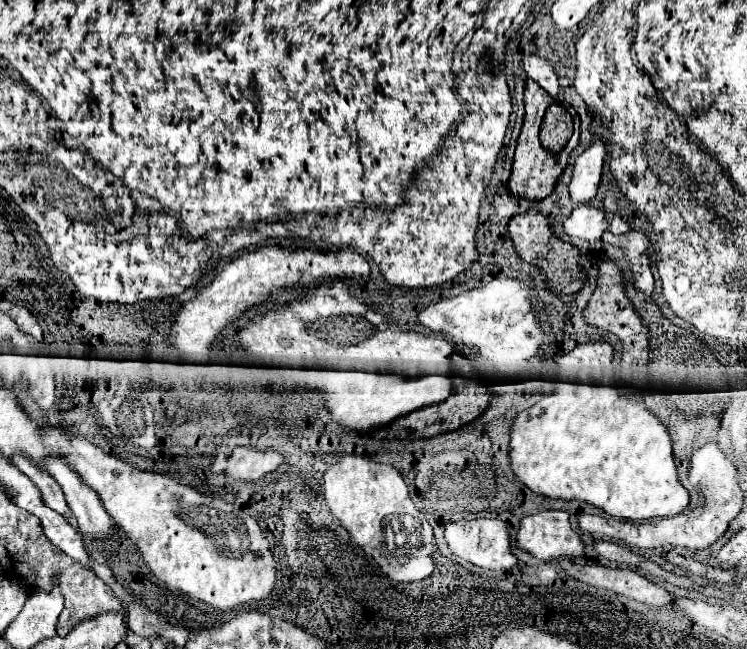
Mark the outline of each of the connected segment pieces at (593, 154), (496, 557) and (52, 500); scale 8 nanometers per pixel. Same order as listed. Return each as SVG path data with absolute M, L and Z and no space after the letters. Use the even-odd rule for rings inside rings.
M601 139L593 141L575 161L569 193L573 203L589 203L601 181L601 167L605 157L605 143Z
M469 519L469 521L455 521L445 525L445 539L449 549L463 557L465 561L483 567L483 569L497 569L497 571L509 571L517 559L511 553L509 545L509 533L503 521L499 519Z
M17 455L17 459L13 459L13 463L37 485L47 507L51 507L53 511L59 511L63 515L71 515L59 483L47 471L37 471L37 467L33 467L33 463L29 463L29 459L21 459L21 455Z

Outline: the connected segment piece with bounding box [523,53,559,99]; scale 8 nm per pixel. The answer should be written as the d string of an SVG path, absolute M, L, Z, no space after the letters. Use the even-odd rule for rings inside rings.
M523 55L523 69L525 75L533 81L537 81L551 97L557 99L559 95L559 83L557 83L557 75L551 67L551 63L539 55Z

